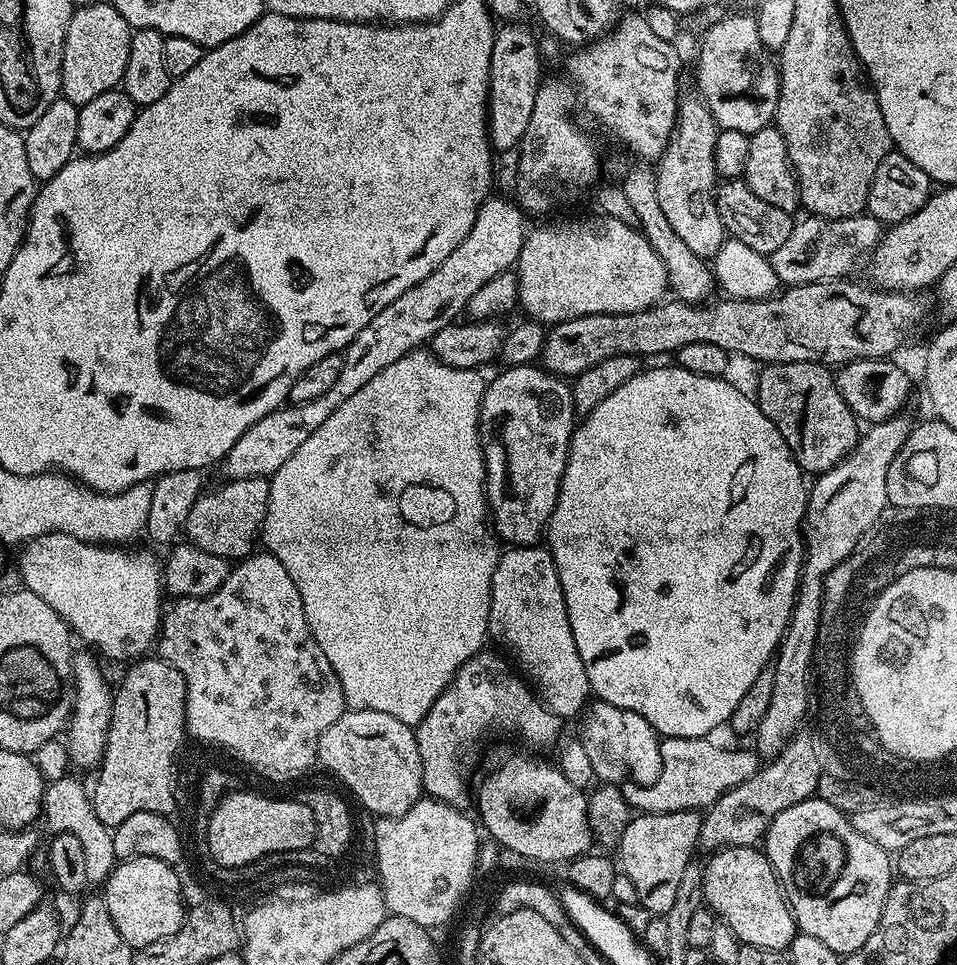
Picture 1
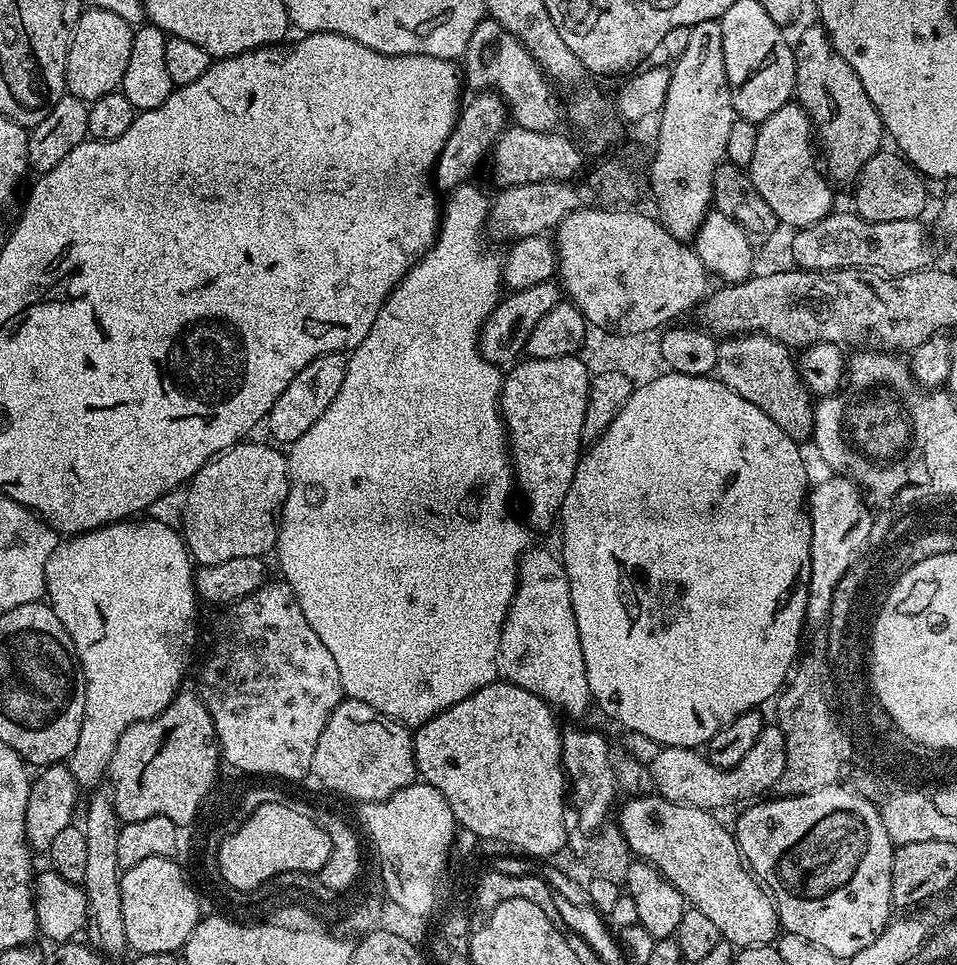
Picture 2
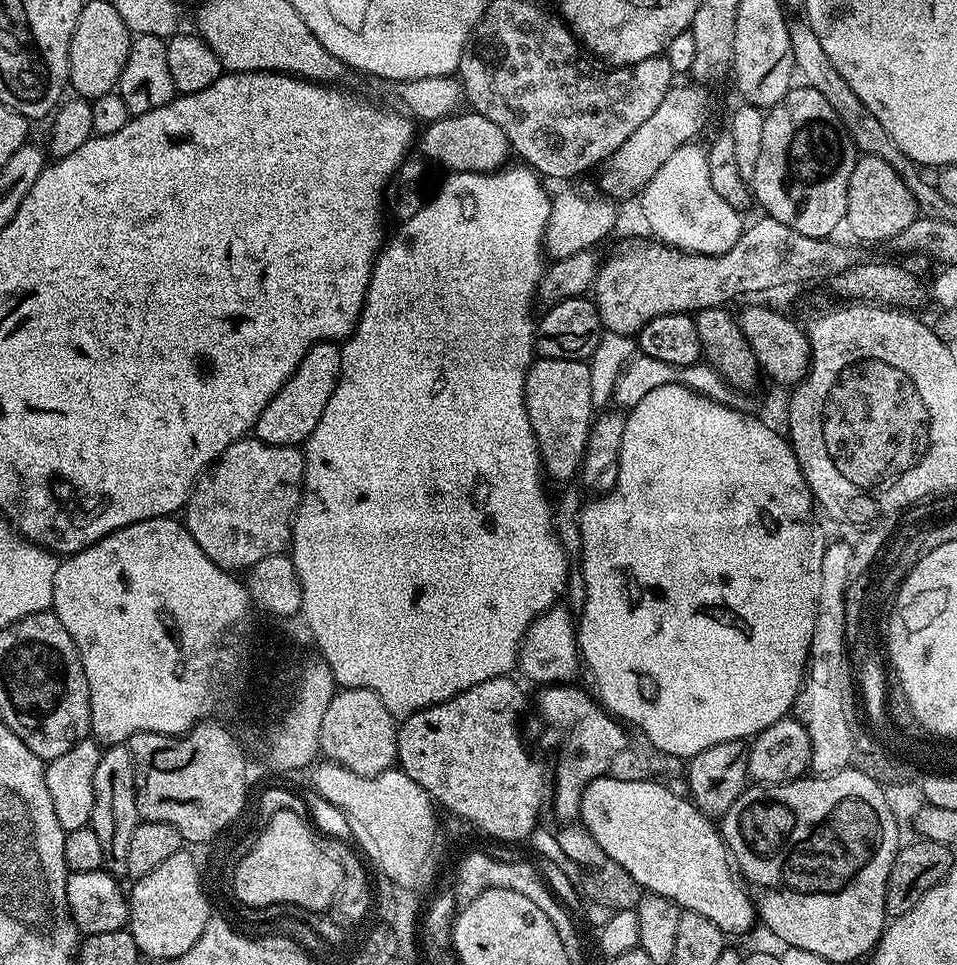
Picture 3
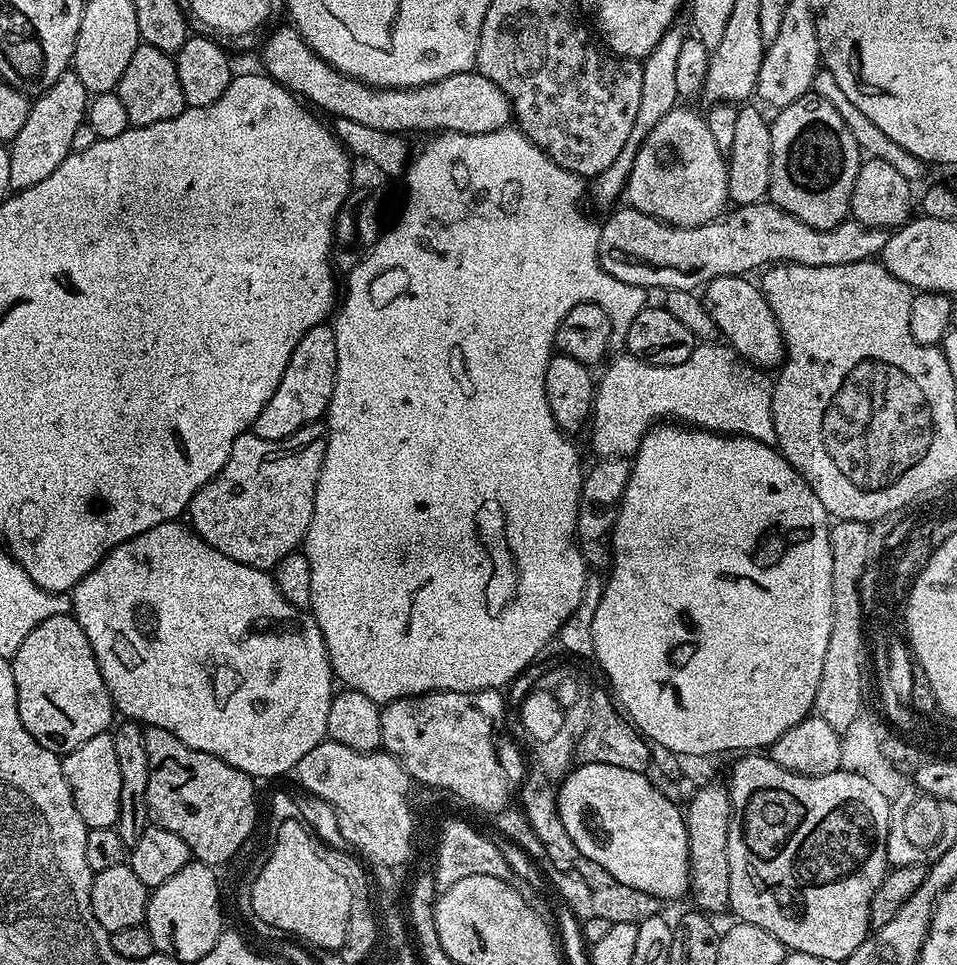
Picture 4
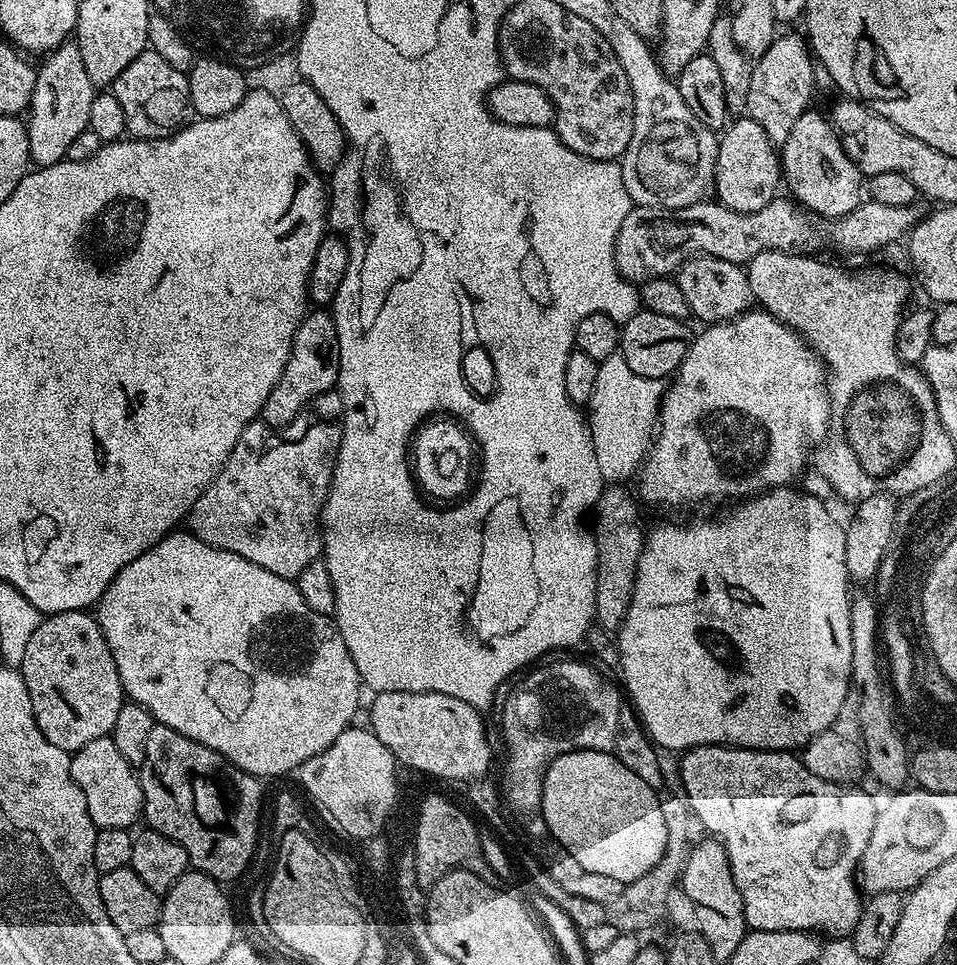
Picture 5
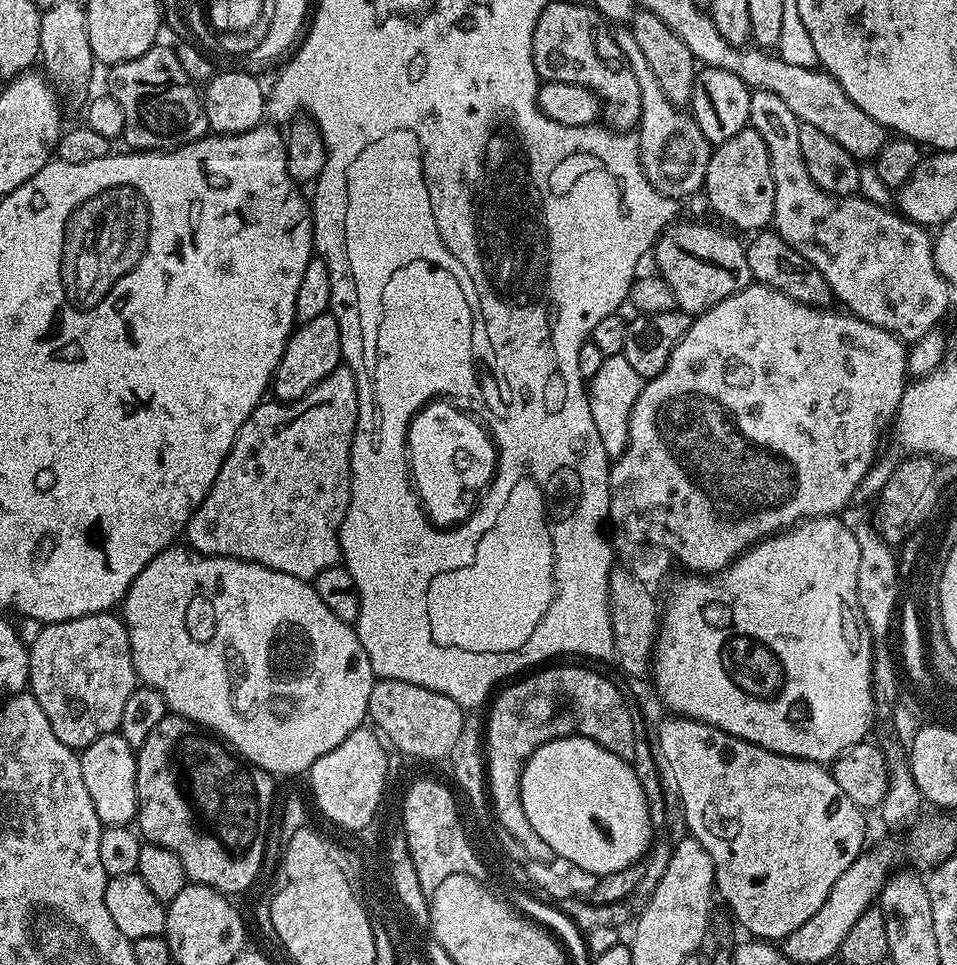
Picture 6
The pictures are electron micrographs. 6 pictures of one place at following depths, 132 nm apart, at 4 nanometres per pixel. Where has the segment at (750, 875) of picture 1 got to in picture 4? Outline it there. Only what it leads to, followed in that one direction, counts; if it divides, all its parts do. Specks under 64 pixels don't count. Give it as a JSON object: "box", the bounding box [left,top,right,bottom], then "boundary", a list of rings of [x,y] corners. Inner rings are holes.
{"box":[557,763,690,902],"boundary":[[[589,763],[578,767],[560,784],[557,814],[579,855],[588,864],[602,866],[615,883],[644,891],[661,902],[685,895],[690,888],[688,835],[681,805],[663,796],[643,772]]]}

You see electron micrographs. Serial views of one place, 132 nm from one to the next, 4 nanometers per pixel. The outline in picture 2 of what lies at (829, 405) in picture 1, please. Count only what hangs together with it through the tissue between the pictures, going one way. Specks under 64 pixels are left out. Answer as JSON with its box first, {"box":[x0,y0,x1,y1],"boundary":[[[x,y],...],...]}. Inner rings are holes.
{"box":[715,334,814,442],"boundary":[[[745,334],[721,339],[716,345],[715,379],[720,380],[734,394],[746,398],[746,402],[754,402],[762,414],[774,418],[786,434],[797,442],[807,441],[812,435],[812,413],[814,397],[800,377],[797,361],[790,357],[790,349],[786,344],[779,344],[769,336]]]}

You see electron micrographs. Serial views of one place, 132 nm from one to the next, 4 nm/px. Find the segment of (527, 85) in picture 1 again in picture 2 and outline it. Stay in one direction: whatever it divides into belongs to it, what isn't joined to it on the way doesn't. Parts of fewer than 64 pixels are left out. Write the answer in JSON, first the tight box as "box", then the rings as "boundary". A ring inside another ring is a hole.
{"box":[433,90,508,192],"boundary":[[[482,90],[472,94],[468,101],[461,107],[460,115],[450,138],[439,152],[436,167],[433,169],[435,187],[442,192],[452,191],[459,184],[472,178],[472,174],[480,164],[487,159],[497,138],[508,124],[507,105],[495,92]]]}

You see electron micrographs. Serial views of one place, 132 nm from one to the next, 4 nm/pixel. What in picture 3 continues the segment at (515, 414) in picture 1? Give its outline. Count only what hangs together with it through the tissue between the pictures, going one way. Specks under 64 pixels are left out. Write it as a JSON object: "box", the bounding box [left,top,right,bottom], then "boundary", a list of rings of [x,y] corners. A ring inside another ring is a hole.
{"box":[524,358,594,482],"boundary":[[[536,358],[528,368],[524,383],[524,405],[536,435],[543,471],[563,482],[571,481],[584,463],[588,431],[594,419],[588,367],[584,360]]]}

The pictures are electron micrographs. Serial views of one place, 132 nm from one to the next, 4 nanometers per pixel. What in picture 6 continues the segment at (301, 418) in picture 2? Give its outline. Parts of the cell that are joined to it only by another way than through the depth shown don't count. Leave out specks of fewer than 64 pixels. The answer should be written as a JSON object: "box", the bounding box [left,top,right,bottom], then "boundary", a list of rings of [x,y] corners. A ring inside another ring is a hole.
{"box":[271,311,342,402],"boundary":[[[331,311],[320,317],[301,323],[288,337],[288,345],[282,354],[276,374],[272,378],[271,391],[276,391],[275,399],[280,402],[291,402],[302,398],[311,388],[318,386],[322,378],[326,378],[335,368],[342,364],[342,338],[340,327]]]}

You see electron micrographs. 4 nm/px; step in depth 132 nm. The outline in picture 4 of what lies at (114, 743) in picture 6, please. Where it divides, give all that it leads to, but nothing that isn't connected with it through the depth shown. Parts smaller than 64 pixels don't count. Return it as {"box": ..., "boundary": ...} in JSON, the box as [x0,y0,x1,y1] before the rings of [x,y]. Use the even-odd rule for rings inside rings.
{"box":[61,731,122,828],"boundary":[[[107,731],[82,742],[78,750],[70,750],[61,759],[70,794],[82,822],[90,828],[115,828],[122,798],[122,770],[118,770],[118,754],[114,754],[114,738]]]}

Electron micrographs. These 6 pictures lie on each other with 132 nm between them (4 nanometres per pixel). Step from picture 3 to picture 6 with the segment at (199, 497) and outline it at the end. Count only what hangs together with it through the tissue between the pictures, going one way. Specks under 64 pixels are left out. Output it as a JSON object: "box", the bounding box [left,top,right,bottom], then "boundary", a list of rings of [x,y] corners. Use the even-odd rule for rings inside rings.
{"box":[186,366,358,581],"boundary":[[[346,366],[335,368],[318,386],[291,402],[261,402],[238,430],[234,446],[214,478],[214,486],[198,506],[186,529],[193,552],[249,560],[299,580],[315,581],[318,574],[341,563],[340,527],[350,506],[352,439],[358,418],[358,386]]]}

